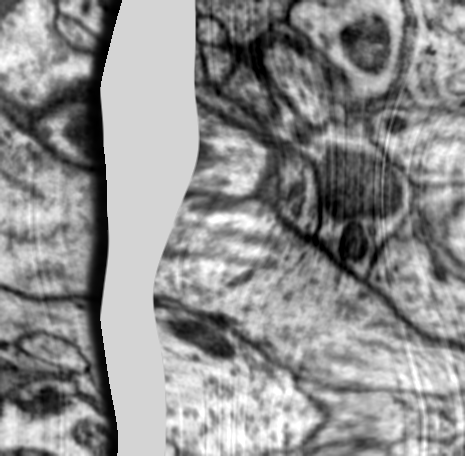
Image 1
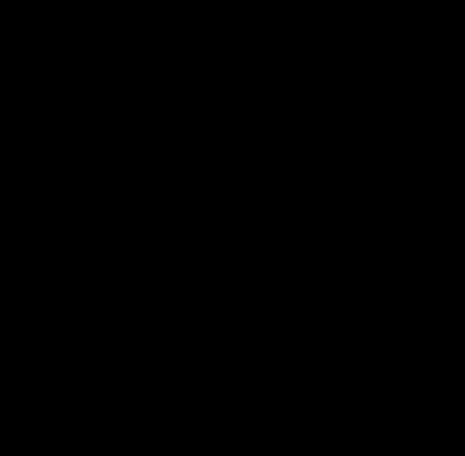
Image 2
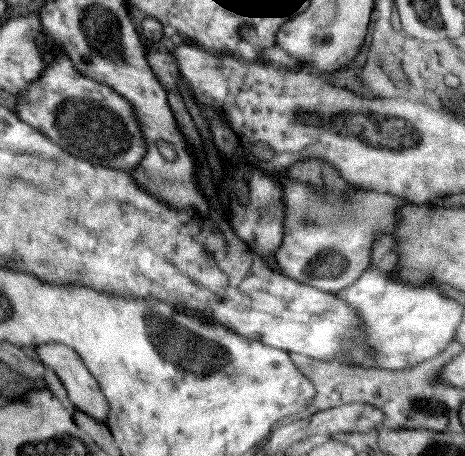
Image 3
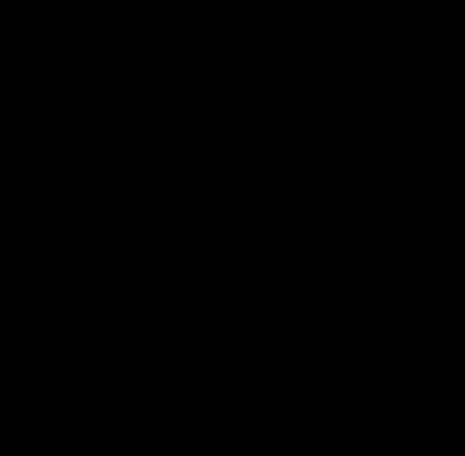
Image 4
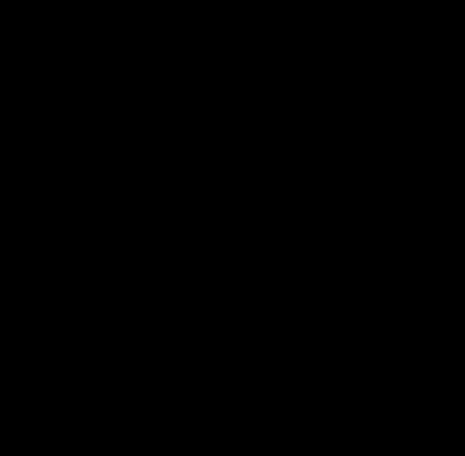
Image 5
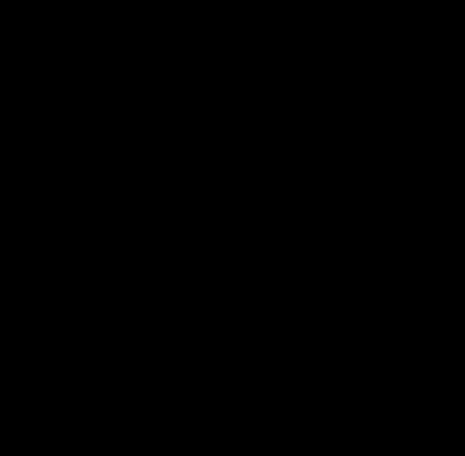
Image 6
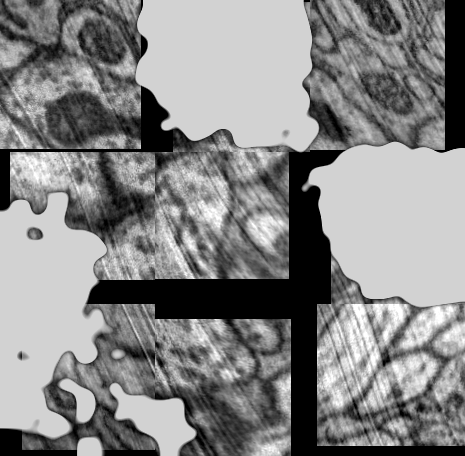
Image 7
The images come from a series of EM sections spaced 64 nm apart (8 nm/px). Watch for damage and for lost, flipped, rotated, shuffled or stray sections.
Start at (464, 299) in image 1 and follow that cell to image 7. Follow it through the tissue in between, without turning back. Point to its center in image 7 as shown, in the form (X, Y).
(342, 367)

